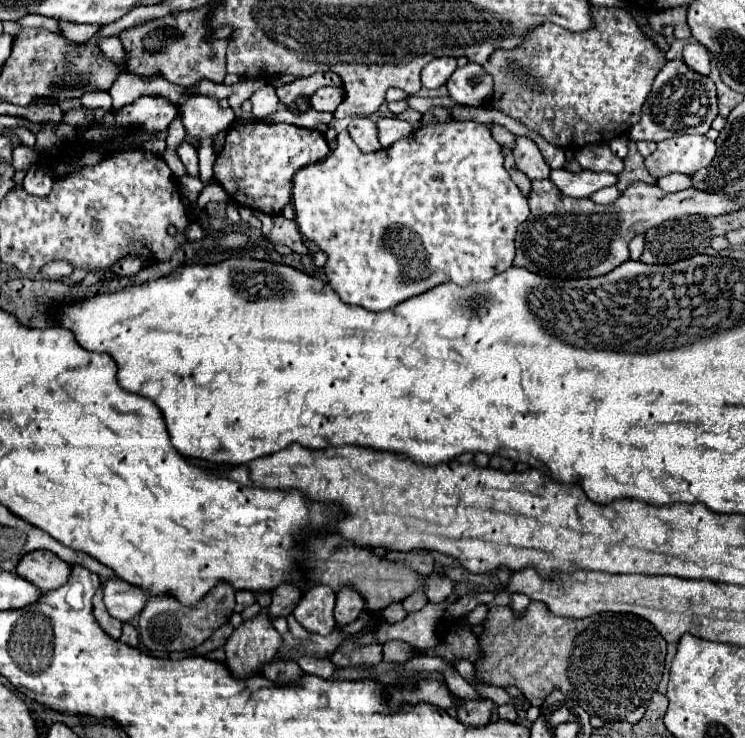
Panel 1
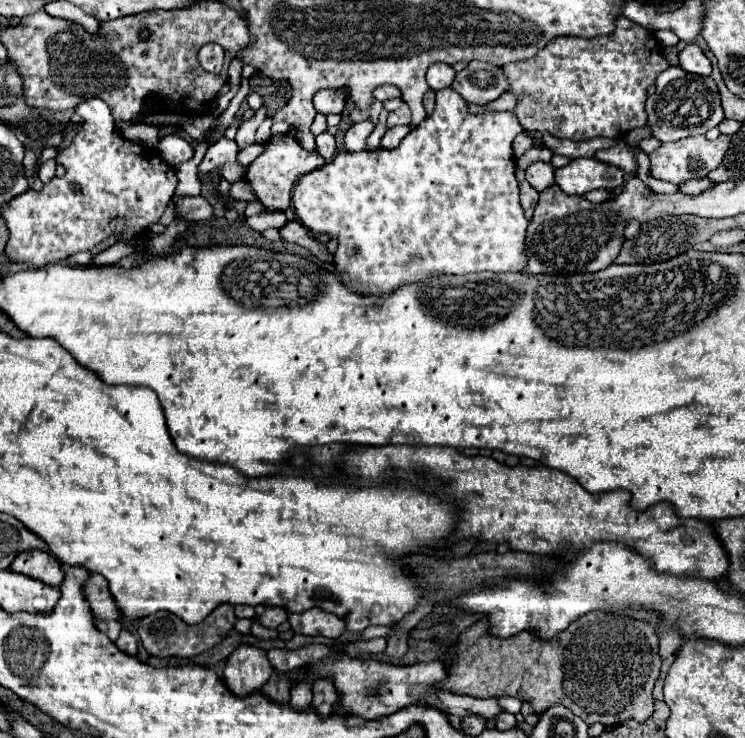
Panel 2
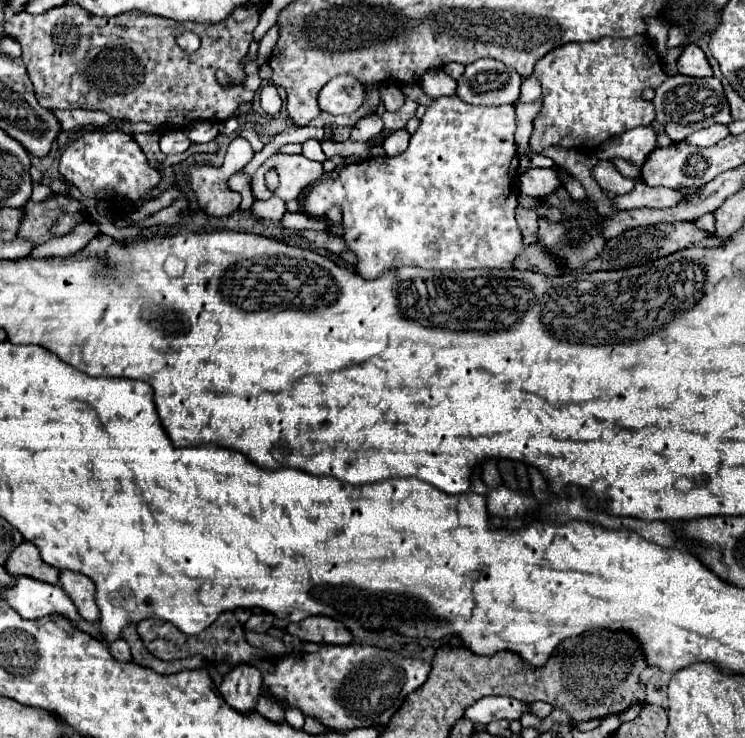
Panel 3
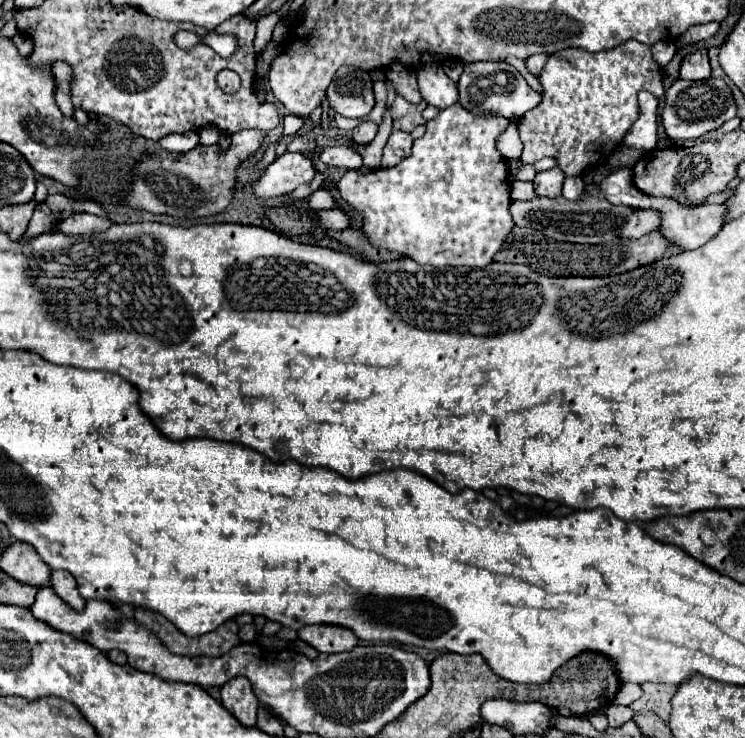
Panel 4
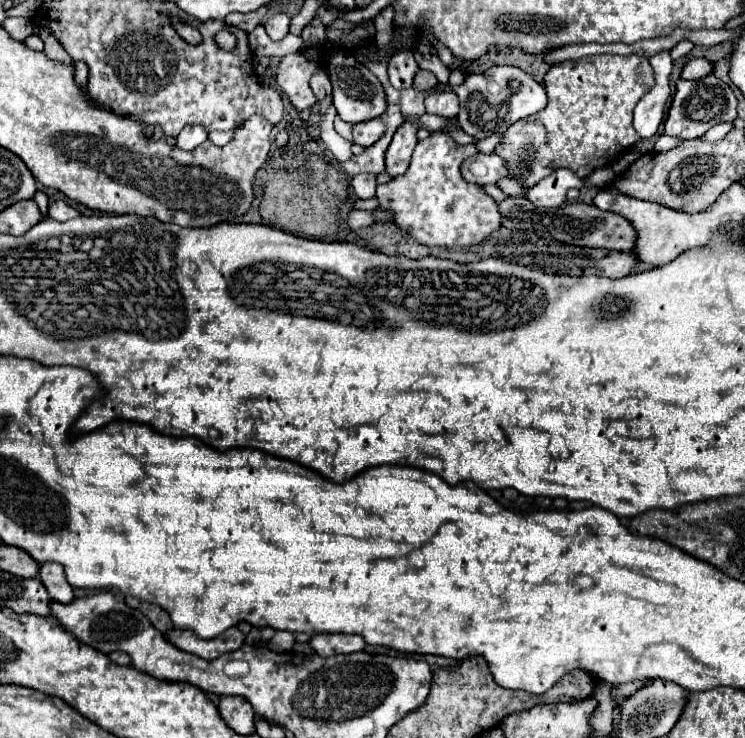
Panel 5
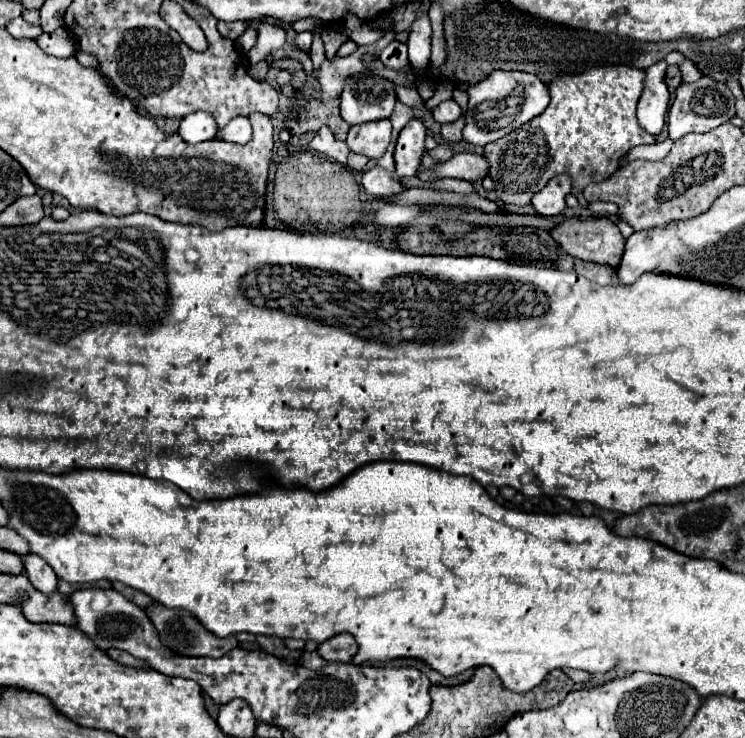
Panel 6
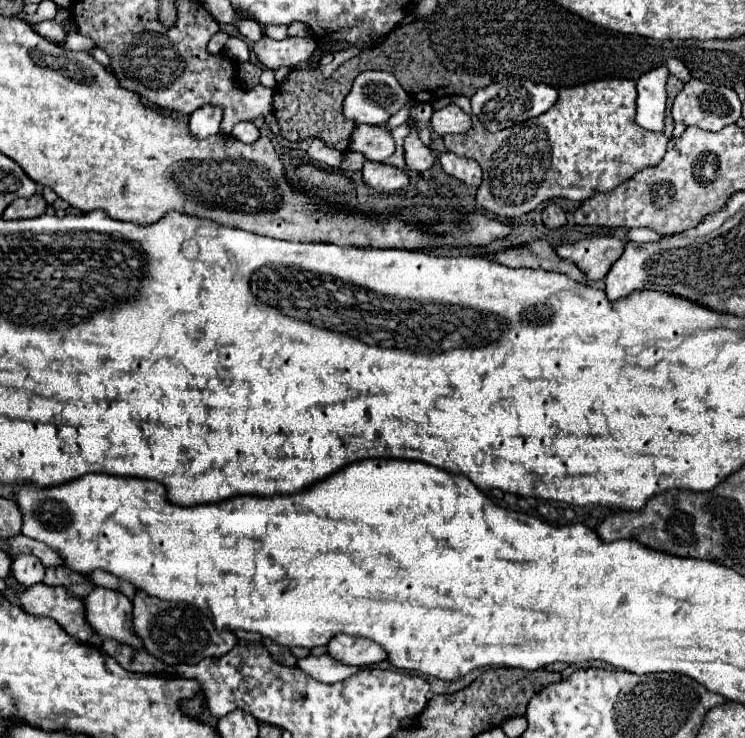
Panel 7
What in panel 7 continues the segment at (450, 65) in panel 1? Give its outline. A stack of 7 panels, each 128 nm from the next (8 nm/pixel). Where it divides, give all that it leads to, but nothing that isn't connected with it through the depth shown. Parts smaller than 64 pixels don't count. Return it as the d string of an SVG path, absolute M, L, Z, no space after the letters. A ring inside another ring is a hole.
M448 104L448 106L434 112L430 124L432 124L432 130L440 136L444 136L444 134L462 134L470 128L470 116L464 114L458 106Z

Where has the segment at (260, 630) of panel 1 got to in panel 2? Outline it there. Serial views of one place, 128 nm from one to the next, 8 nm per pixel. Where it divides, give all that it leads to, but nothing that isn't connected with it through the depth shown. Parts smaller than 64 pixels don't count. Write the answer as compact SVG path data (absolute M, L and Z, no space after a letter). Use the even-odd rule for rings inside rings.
M238 644L238 648L228 656L224 668L226 686L238 696L246 696L270 678L272 666L266 650L254 644Z

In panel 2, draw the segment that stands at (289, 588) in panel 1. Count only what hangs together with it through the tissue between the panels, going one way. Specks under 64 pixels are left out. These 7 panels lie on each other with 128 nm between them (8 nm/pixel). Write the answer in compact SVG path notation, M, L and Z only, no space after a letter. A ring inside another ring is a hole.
M268 606L264 610L264 614L260 616L260 622L266 628L276 628L276 626L280 626L286 620L288 620L288 610L284 610L284 606Z

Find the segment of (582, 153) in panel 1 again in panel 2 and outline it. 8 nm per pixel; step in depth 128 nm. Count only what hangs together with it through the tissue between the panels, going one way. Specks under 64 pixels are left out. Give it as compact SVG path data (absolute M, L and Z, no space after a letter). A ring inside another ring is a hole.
M622 142L622 144L612 146L612 148L608 148L608 150L598 150L598 152L594 154L594 158L600 160L600 162L606 162L606 164L612 164L612 166L616 166L616 168L622 168L622 170L626 170L626 172L634 172L634 170L636 170L634 150L636 150L636 148L632 148L632 146L628 146L628 144Z

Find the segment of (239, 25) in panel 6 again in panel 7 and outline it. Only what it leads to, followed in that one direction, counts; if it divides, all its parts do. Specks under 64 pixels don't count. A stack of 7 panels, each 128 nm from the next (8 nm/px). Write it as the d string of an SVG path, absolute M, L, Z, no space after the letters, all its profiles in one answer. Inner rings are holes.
M220 30L220 32L216 32L212 38L210 38L210 42L208 42L208 52L214 52L214 54L218 54L220 50L224 50L224 44L228 42L228 32L224 32L224 30Z

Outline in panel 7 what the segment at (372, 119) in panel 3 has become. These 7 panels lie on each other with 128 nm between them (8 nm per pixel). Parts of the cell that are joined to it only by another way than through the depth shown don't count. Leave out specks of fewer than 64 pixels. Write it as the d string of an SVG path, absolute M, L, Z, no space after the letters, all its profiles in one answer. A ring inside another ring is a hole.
M360 124L352 132L350 150L362 152L372 162L384 162L394 152L392 134L382 126Z

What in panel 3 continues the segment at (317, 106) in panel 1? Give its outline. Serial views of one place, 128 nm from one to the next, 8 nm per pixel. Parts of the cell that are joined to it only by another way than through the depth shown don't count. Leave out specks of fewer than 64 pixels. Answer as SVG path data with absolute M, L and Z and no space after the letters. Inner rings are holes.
M338 76L330 80L320 96L318 106L328 114L352 114L364 100L364 86L352 76Z

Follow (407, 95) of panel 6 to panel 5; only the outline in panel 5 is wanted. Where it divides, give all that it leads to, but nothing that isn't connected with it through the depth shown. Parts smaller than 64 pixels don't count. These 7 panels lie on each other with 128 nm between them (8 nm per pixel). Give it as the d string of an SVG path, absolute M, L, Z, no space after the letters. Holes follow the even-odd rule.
M400 50L390 56L388 76L390 76L390 84L394 88L398 88L398 90L410 88L416 72L418 72L418 62L414 60L414 54L410 50Z

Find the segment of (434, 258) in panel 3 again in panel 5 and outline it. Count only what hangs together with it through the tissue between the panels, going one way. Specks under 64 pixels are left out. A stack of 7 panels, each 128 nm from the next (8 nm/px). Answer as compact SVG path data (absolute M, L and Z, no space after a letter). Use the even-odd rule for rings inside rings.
M432 132L426 140L416 144L406 174L376 188L376 198L380 202L378 208L390 212L392 224L406 236L412 236L418 244L446 250L482 244L494 230L500 230L502 216L498 212L498 202L484 192L484 186L466 182L460 172L462 162L476 154L476 144L462 146L446 132Z

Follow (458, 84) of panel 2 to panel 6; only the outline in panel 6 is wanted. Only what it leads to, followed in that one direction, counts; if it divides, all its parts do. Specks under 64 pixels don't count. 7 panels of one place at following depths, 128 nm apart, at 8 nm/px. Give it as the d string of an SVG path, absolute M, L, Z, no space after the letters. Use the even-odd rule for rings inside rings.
M496 70L492 76L480 80L480 84L468 88L468 108L464 112L466 124L462 138L470 144L486 146L488 142L494 142L514 128L520 128L528 120L540 116L546 110L548 102L548 88L536 76L516 70Z

